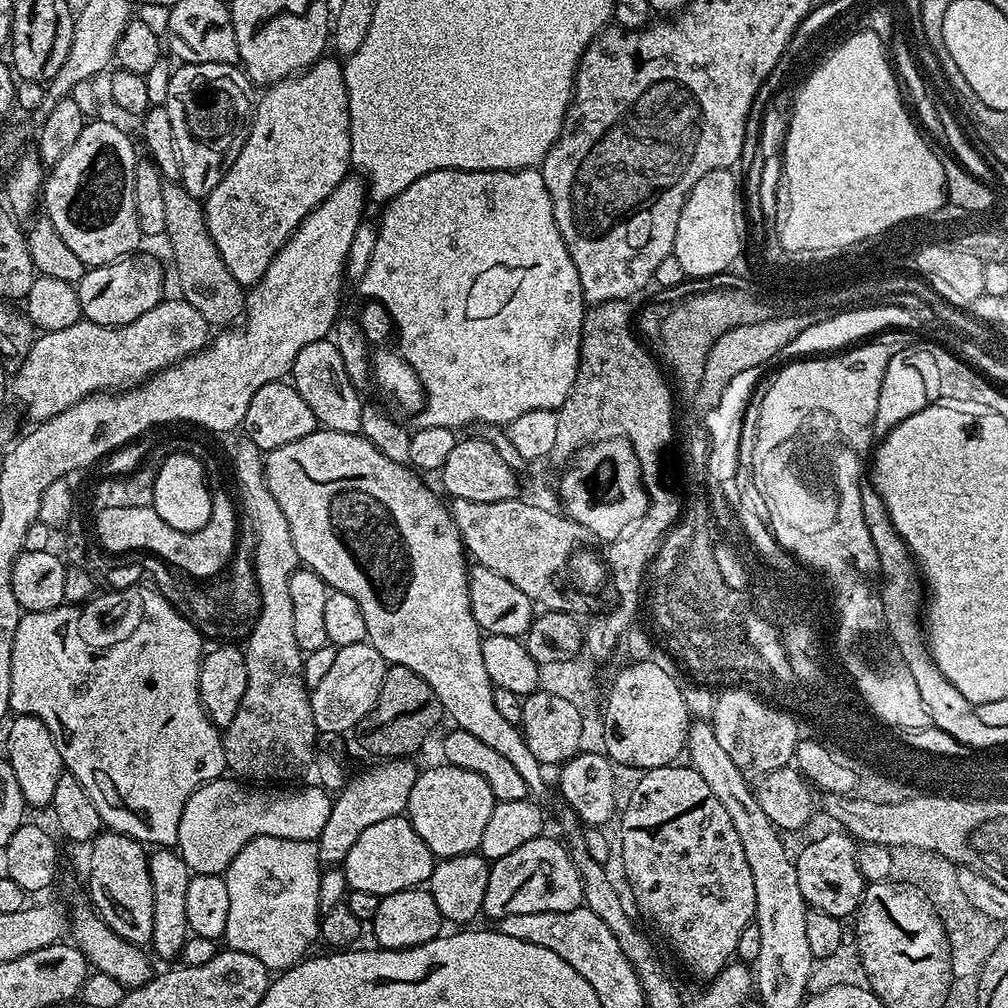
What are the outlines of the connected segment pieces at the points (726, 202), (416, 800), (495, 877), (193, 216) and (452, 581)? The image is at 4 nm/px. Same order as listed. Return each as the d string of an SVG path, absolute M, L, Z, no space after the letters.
M723 168L706 174L706 178L698 178L694 190L690 190L682 206L682 214L678 218L678 234L674 234L672 255L678 258L685 277L716 276L720 272L726 272L730 262L745 251L744 232L746 236L746 228L742 223L742 187L740 188L739 182L736 181L736 174L735 171Z
M447 762L439 763L425 772L423 769L417 775L414 790L410 790L410 802L406 813L408 821L414 826L414 830L418 830L418 838L426 842L433 857L461 856L477 851L482 842L482 834L486 830L486 822L490 819L490 814L494 814L496 795L490 790L490 786L486 786L486 778L474 774L474 770L462 770Z
M548 834L518 846L518 850L506 854L506 858L491 861L483 915L489 916L492 922L510 918L510 914L574 910L583 904L583 884L567 847L560 840L551 840Z
M164 180L162 195L166 221L164 236L176 266L181 297L190 302L211 327L231 327L243 317L247 309L247 295L244 286L238 283L222 262L218 248L210 238L203 203L194 199L179 181Z
M317 430L306 434L306 438L298 438L298 442L286 442L286 446L278 446L273 452L265 455L264 477L268 483L270 494L274 494L274 502L278 502L278 506L282 506L282 514L286 514L286 522L290 526L297 561L303 567L309 568L311 572L322 577L331 591L350 594L350 598L354 598L354 602L358 602L358 606L362 606L363 618L366 621L366 634L368 635L367 643L372 644L374 650L378 650L378 654L382 654L382 658L389 665L406 666L406 670L414 670L414 674L418 674L418 678L426 678L430 690L434 690L434 694L438 694L447 719L449 721L452 719L456 728L474 734L474 738L486 742L486 746L498 750L498 754L502 754L502 758L509 760L518 769L518 775L526 781L529 797L541 798L540 796L546 795L548 784L544 781L545 765L540 764L538 758L534 758L534 754L530 754L530 746L526 746L523 731L517 725L506 722L506 718L502 718L502 714L498 714L498 709L494 706L494 688L490 682L490 674L486 674L486 666L482 662L482 646L480 645L482 633L478 622L474 622L474 614L470 610L470 594L468 593L470 564L464 561L466 549L449 505L445 502L443 504L420 481L423 479L409 465L390 462L390 458L386 458L386 454L382 454L382 450L378 450L366 437L355 432Z

